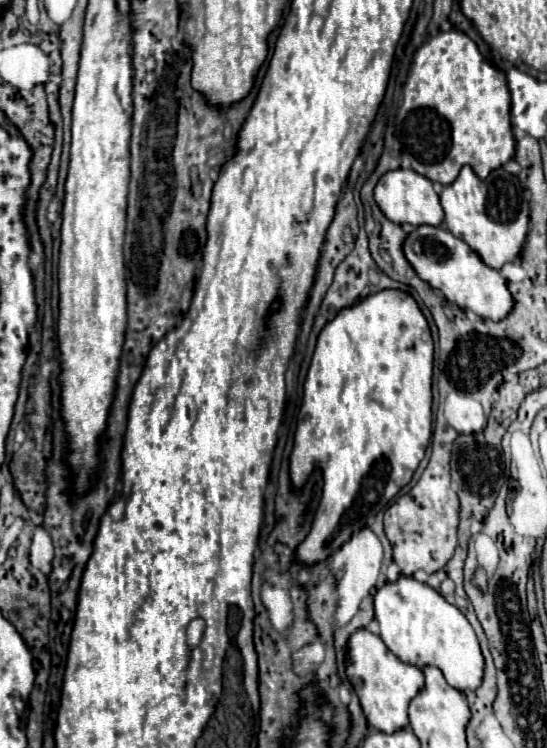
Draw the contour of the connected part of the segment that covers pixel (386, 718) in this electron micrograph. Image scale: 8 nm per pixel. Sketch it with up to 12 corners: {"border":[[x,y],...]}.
{"border":[[366,628],[346,642],[346,676],[372,728],[408,726],[422,670]]}

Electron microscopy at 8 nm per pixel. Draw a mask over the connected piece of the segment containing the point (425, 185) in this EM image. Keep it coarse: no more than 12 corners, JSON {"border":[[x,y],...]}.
{"border":[[390,170],[374,200],[396,224],[438,226],[444,212],[432,182]]}

